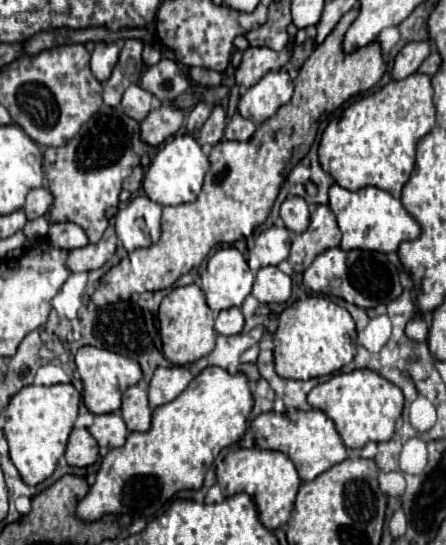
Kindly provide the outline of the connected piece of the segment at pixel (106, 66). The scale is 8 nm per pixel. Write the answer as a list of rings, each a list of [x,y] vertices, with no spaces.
[[[101,41],[95,45],[93,53],[91,53],[91,71],[97,77],[99,83],[105,83],[117,63],[119,57],[119,47],[115,43],[107,43]]]

